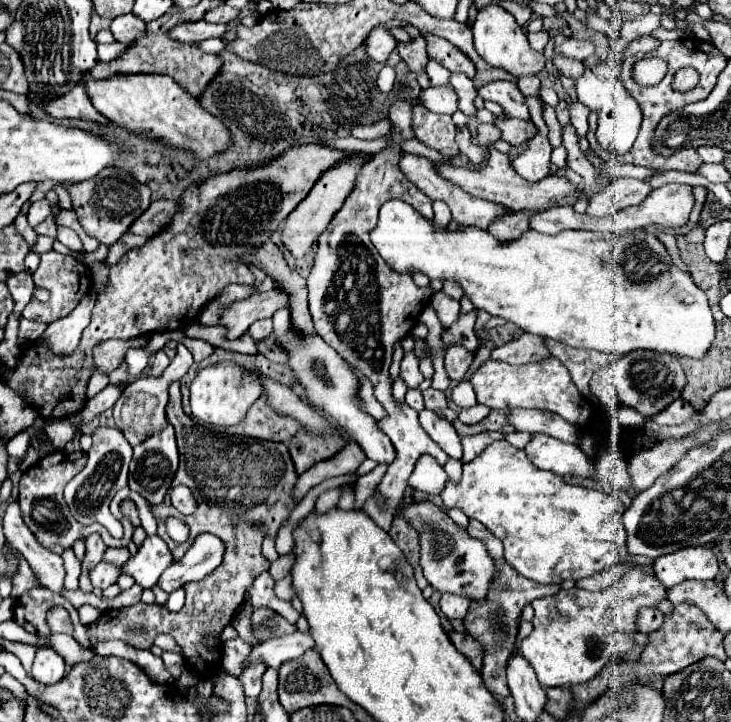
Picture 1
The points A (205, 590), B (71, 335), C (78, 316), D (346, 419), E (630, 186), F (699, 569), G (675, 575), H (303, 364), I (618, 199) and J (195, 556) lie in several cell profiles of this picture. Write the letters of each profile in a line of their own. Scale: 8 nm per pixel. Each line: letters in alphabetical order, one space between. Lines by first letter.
A
B C
D H
E I
F G
J

